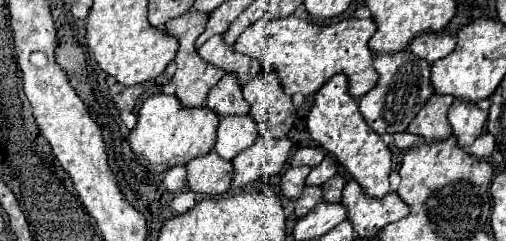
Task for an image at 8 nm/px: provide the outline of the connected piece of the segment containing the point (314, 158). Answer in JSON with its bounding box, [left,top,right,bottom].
[291,147,325,167]

